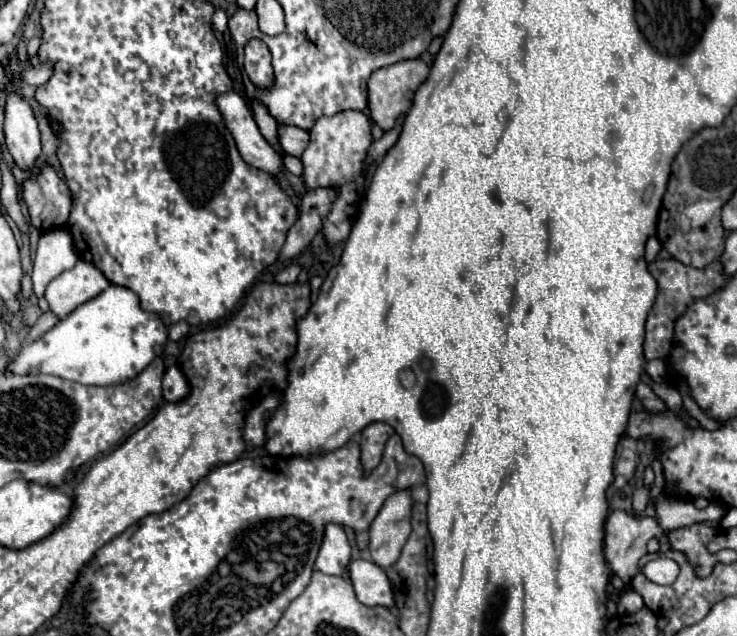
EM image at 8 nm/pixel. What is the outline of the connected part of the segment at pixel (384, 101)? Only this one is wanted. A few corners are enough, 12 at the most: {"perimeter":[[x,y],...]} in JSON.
{"perimeter":[[422,60],[372,72],[368,108],[384,132],[426,80]]}

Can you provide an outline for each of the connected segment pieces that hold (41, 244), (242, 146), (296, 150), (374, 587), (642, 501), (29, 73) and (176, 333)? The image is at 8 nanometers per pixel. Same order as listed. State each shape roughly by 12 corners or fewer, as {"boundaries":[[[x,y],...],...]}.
{"boundaries":[[[64,228],[44,232],[34,258],[34,292],[44,296],[52,278],[78,256]],[[216,96],[226,128],[250,166],[276,176],[282,158],[260,134],[244,98]],[[280,126],[280,146],[300,158],[308,146],[308,132],[296,126]],[[358,558],[348,572],[360,602],[394,604],[378,564]],[[636,488],[634,512],[642,514],[648,500],[650,488]],[[52,62],[24,70],[22,80],[42,86],[54,72]],[[176,322],[168,328],[170,340],[180,340],[188,334],[186,322]]]}

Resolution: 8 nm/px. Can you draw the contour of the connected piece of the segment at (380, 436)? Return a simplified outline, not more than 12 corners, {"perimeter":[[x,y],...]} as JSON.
{"perimeter":[[384,422],[362,430],[360,450],[364,476],[382,460],[386,440],[394,430]]}

